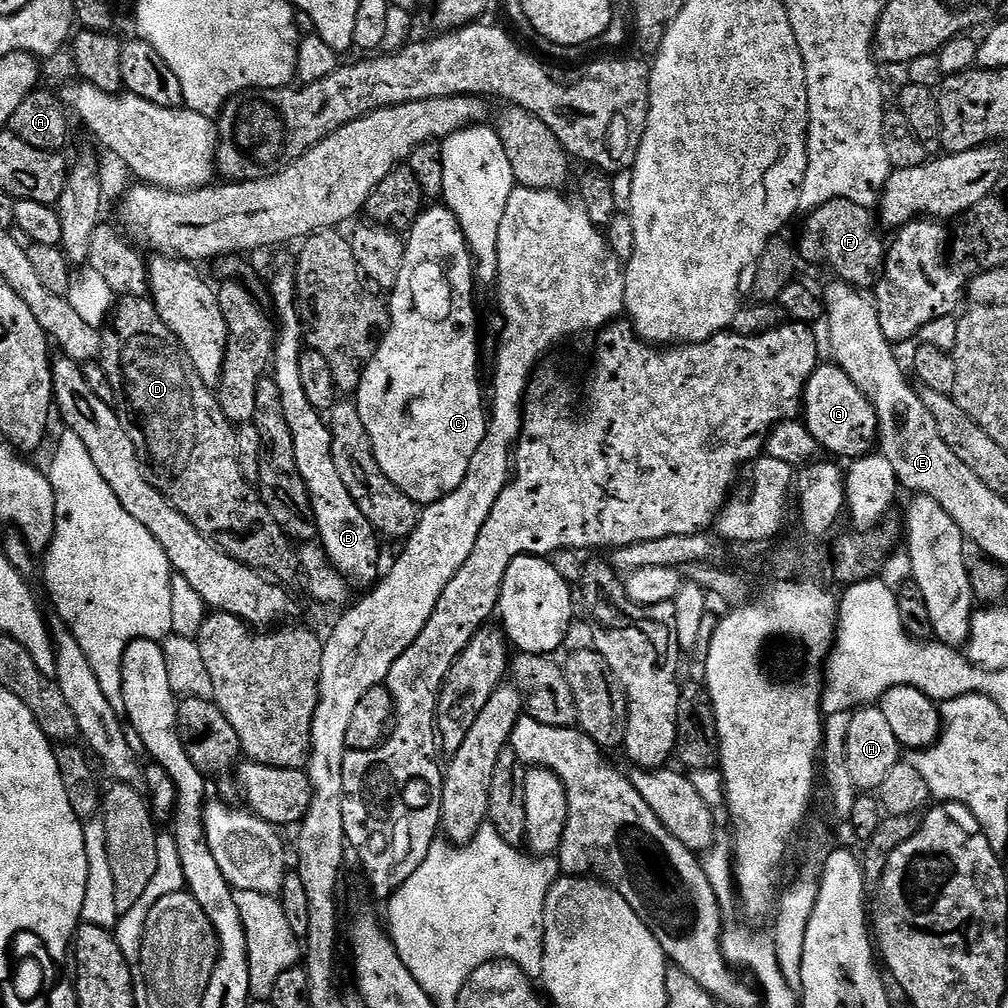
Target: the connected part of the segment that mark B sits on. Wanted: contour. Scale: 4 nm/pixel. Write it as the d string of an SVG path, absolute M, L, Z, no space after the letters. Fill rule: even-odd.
M290 255L276 260L272 281L268 288L272 291L272 304L280 319L280 328L275 329L275 351L271 367L275 370L274 379L278 394L282 394L282 414L286 414L286 426L290 426L294 438L294 462L298 462L298 474L306 482L310 502L316 519L318 543L328 556L328 560L338 569L349 585L368 584L372 586L382 575L380 568L381 537L376 527L358 510L358 502L350 498L350 490L342 482L342 477L334 463L334 442L328 421L310 401L302 386L302 374L298 370L301 354L306 350L304 324L300 321L300 305L296 299L296 262Z

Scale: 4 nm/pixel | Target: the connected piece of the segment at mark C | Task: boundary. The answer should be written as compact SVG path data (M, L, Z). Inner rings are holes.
M447 206L425 207L407 233L402 270L398 274L396 287L391 289L392 300L387 301L392 324L388 327L388 332L378 346L374 358L364 367L362 382L354 393L356 409L358 414L362 414L362 423L366 425L366 434L370 434L370 442L374 446L374 458L378 458L382 474L386 474L386 478L390 478L390 482L394 482L394 486L398 486L402 494L406 494L415 504L421 506L438 502L446 498L446 494L462 486L462 478L466 478L470 470L470 458L474 458L478 446L482 446L482 438L488 429L486 396L485 393L484 396L480 393L480 348L476 345L476 308L472 305L472 284L474 285L474 257L468 250L468 243L464 240L456 215Z

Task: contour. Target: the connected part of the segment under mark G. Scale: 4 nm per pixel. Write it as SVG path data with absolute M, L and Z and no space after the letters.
M834 362L821 363L814 374L810 374L804 387L802 423L824 452L845 456L848 462L869 455L878 440L874 406L866 394L862 394L862 390L850 382L850 374L846 374Z

